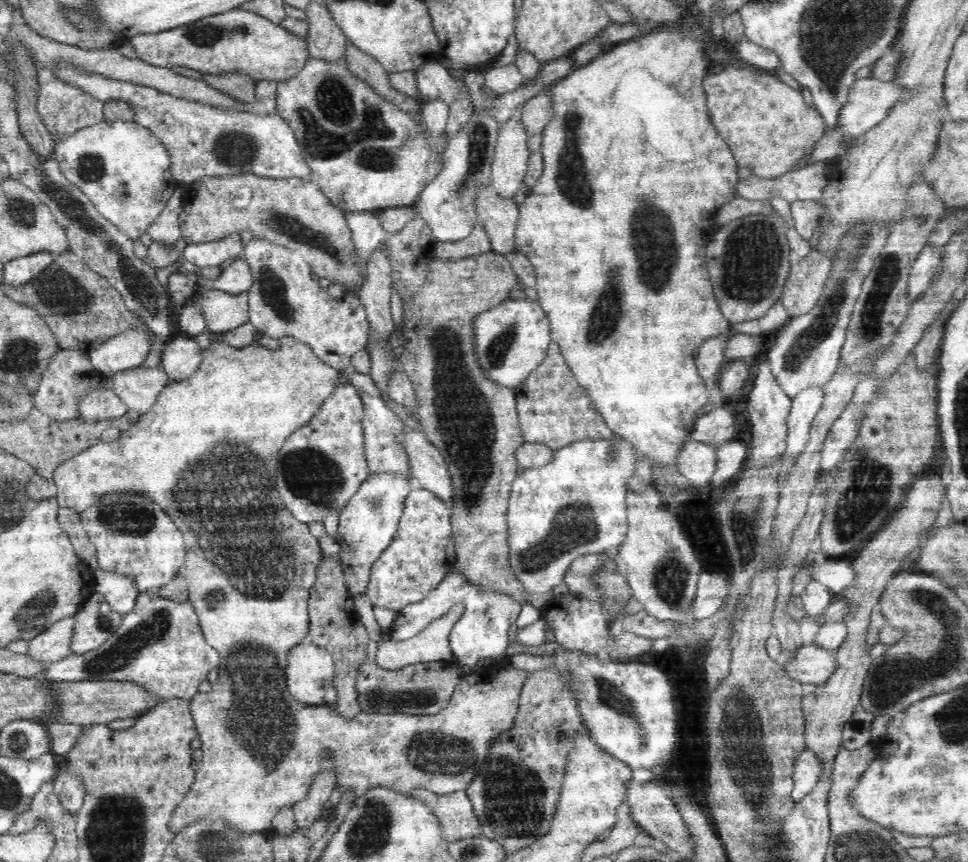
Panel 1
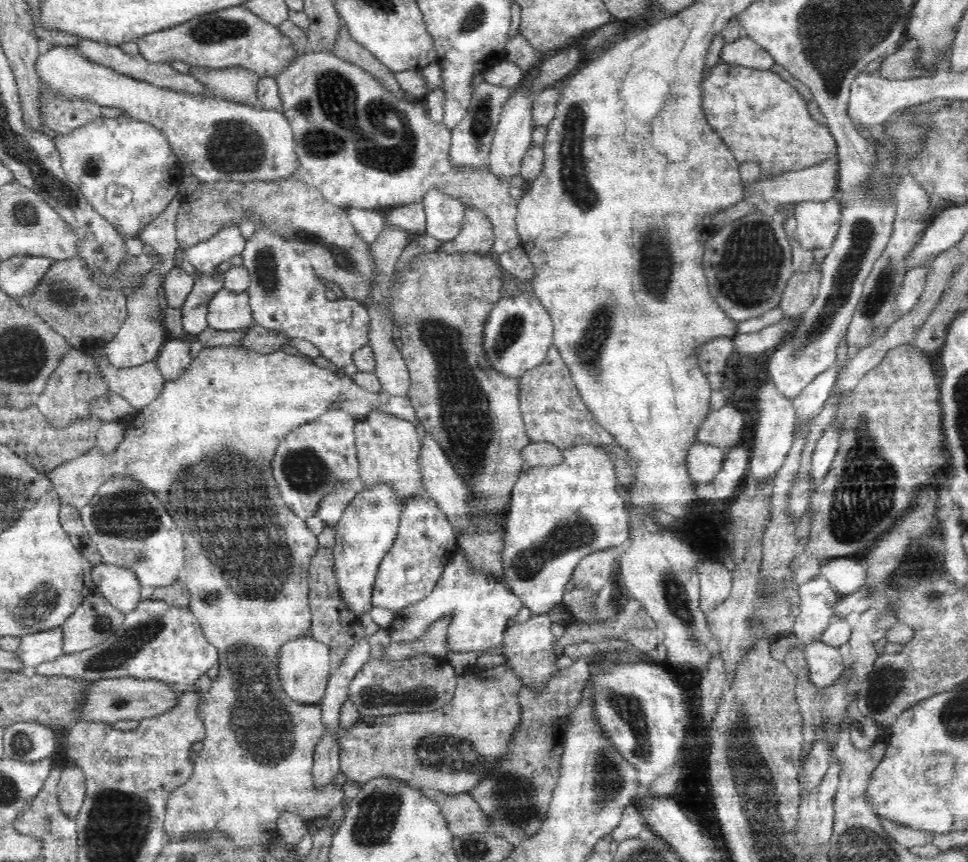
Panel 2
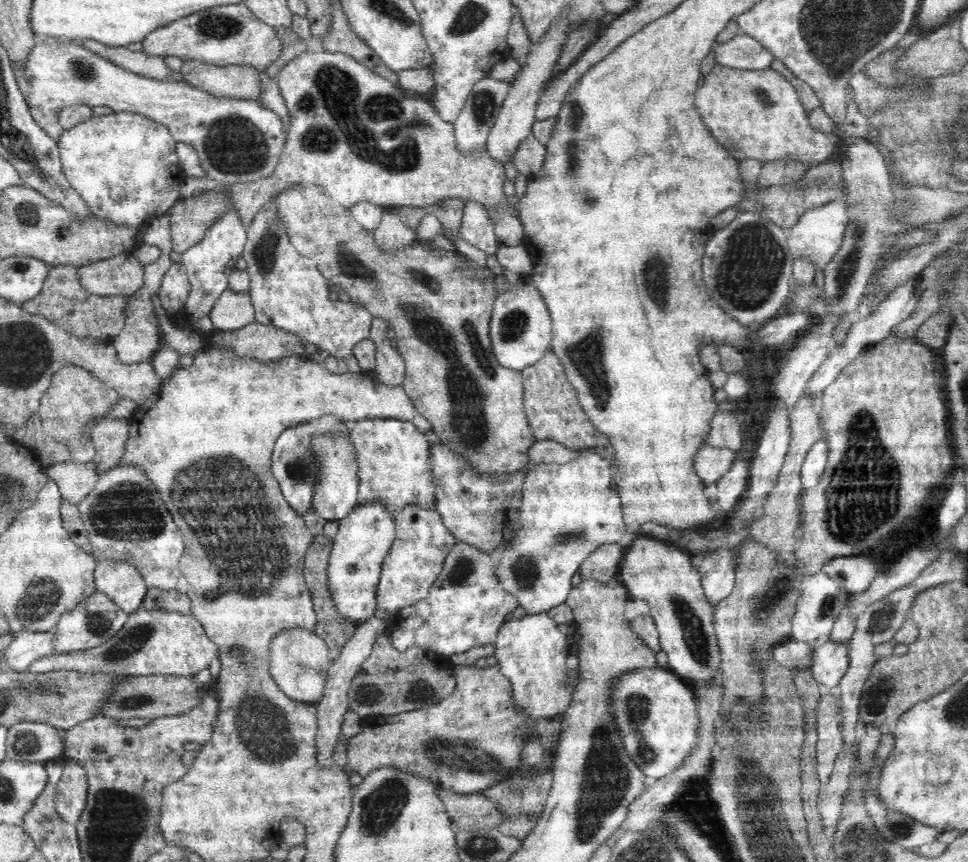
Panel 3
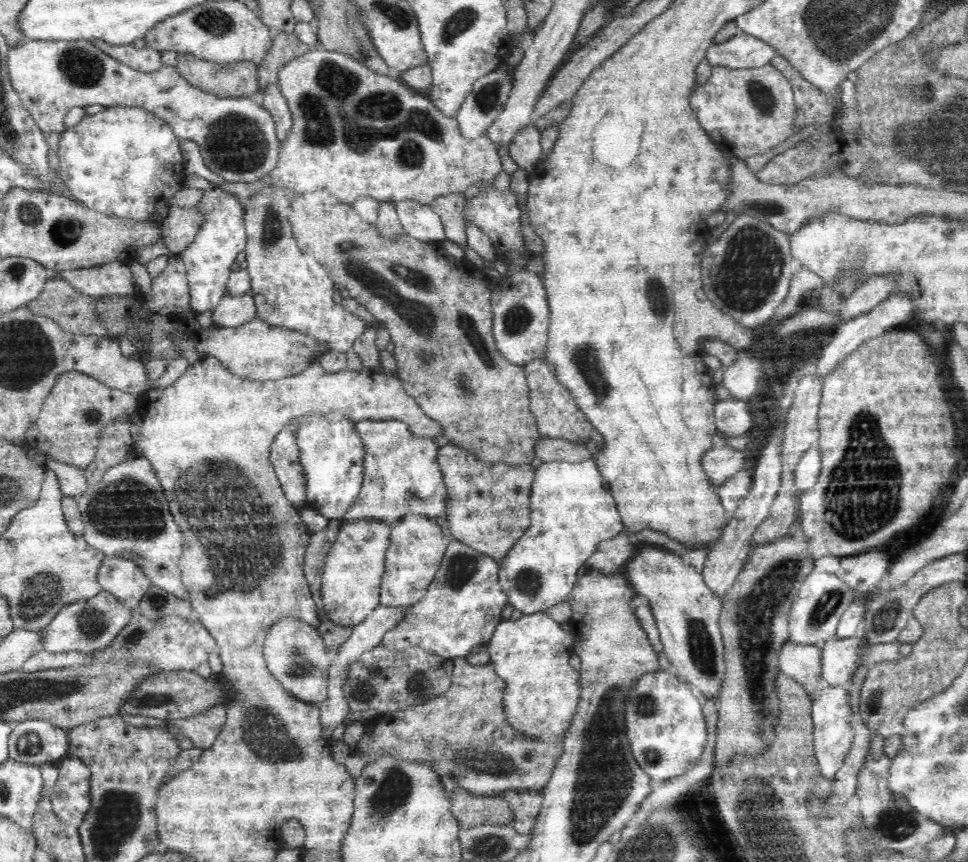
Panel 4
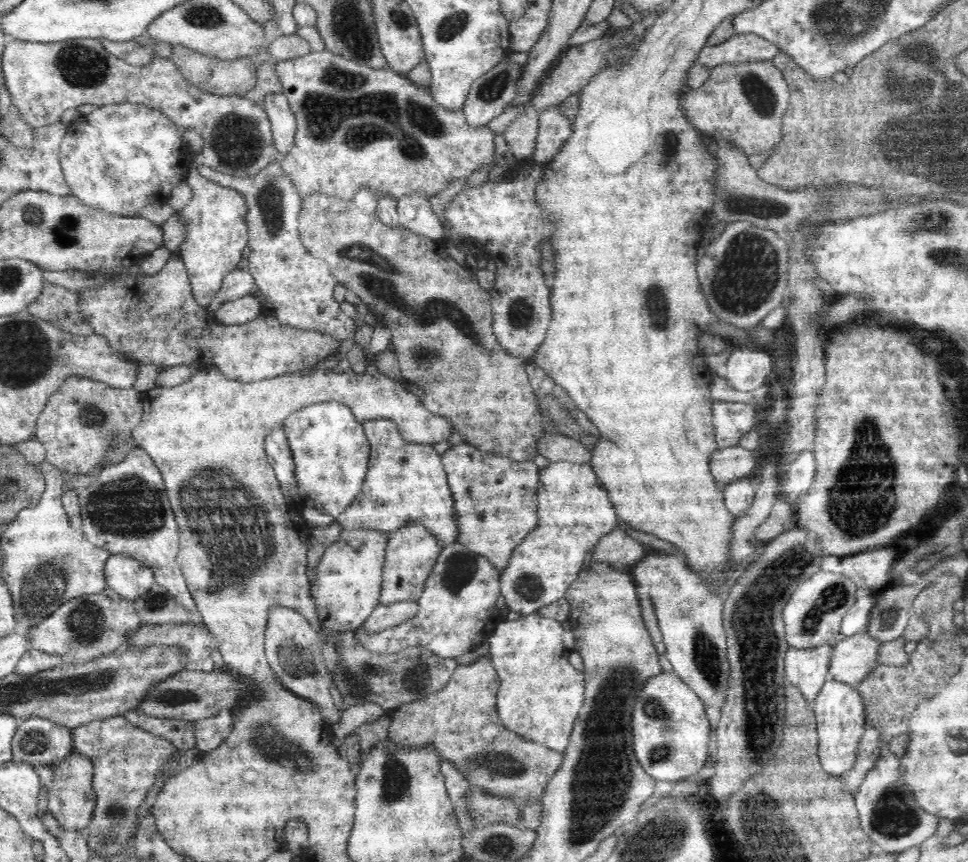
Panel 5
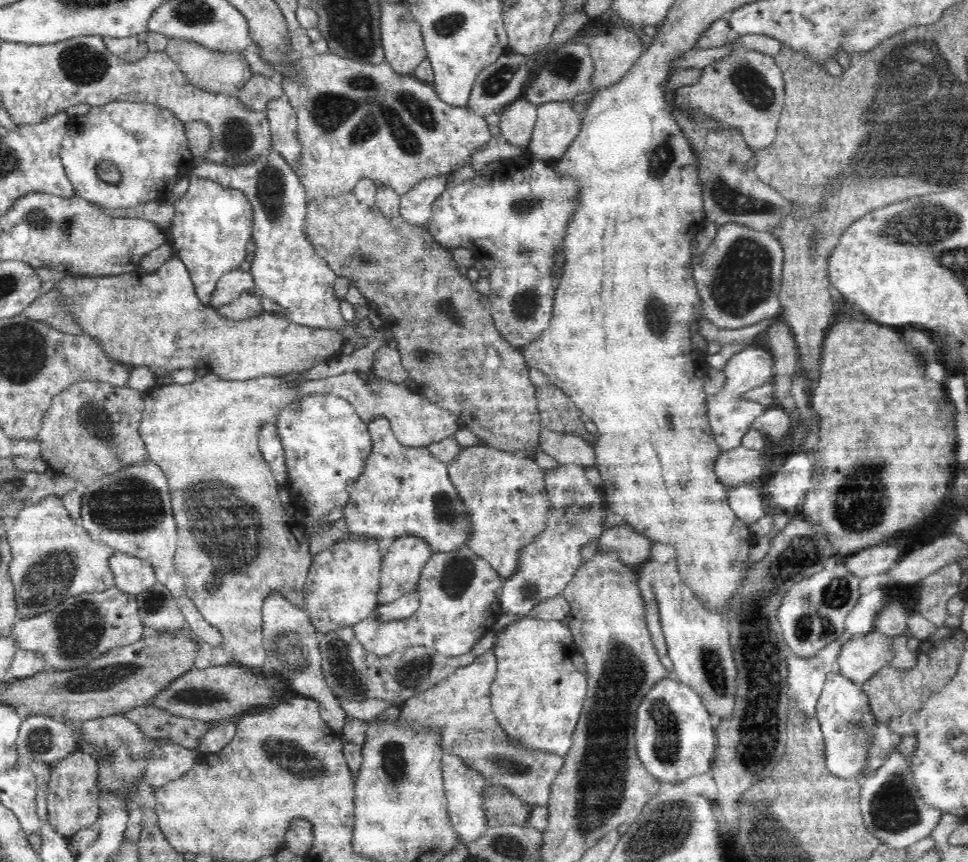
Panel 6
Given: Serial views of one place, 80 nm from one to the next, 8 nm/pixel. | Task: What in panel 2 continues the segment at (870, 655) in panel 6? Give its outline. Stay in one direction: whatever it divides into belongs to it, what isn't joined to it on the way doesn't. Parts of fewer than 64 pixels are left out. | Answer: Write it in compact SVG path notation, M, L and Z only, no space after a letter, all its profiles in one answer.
M822 640L811 642L804 647L809 679L819 688L830 686L845 667L839 647L830 646Z

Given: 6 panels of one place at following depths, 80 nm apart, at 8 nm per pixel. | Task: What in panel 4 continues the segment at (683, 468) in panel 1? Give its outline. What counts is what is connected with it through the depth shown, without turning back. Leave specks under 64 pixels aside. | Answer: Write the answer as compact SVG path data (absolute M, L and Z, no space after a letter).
M714 446L706 451L702 457L702 469L712 484L718 487L746 466L746 456L743 450L728 446Z

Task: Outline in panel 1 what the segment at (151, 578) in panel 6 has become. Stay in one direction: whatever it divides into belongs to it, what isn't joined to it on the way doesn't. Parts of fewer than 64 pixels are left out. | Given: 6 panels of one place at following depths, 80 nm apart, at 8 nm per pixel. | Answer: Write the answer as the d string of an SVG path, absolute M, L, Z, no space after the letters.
M100 568L90 571L90 577L93 590L104 595L112 611L124 616L134 610L140 590L133 580Z

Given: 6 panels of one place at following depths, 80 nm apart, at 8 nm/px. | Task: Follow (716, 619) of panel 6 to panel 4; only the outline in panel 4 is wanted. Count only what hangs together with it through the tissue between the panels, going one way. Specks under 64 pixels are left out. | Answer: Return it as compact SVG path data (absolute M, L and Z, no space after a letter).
M642 546L625 564L622 572L635 594L646 596L650 609L656 616L657 629L663 644L663 652L671 663L676 676L708 698L718 698L725 675L724 645L719 627L722 614L722 596L716 596L692 565L682 562L680 555L657 546Z

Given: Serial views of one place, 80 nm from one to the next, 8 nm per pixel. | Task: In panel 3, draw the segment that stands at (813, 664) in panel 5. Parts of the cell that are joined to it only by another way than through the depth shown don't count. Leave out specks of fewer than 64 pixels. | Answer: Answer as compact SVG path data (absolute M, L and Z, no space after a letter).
M790 636L773 646L772 657L778 664L788 667L791 671L810 669L811 672L813 648L814 644L802 642L802 640L797 641Z

